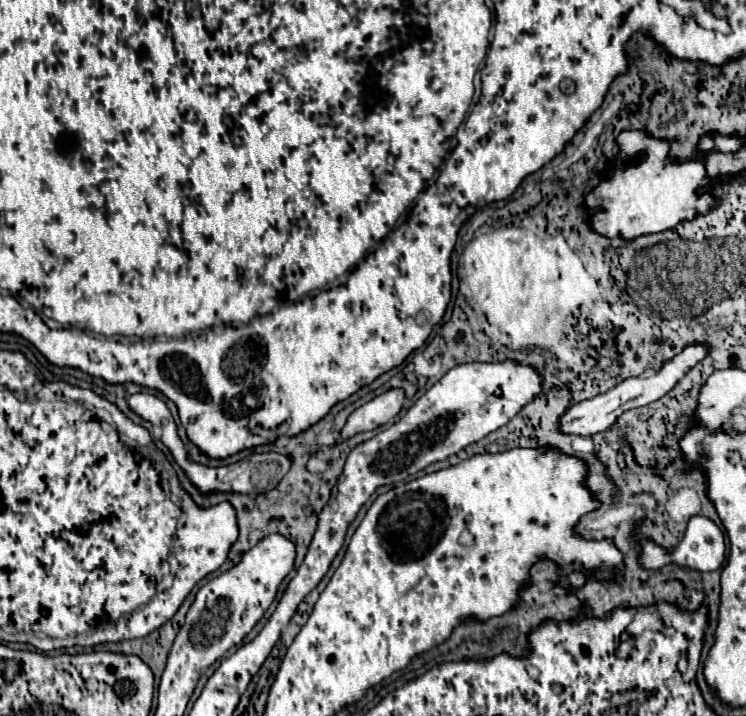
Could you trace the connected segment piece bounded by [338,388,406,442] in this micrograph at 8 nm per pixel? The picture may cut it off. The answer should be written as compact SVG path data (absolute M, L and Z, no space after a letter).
M390 388L384 394L372 398L370 402L366 402L364 406L360 406L358 410L352 412L346 426L338 434L338 442L346 440L346 438L350 438L358 432L374 430L374 428L390 422L400 412L404 398L406 396L404 396L402 388Z

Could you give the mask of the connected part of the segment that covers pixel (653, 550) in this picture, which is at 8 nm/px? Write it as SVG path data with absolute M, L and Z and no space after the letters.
M648 540L640 542L640 546L642 546L640 564L644 568L660 568L660 566L664 566L668 562L676 562L676 564L682 566L684 560L688 560L688 552L680 552L680 548L678 550L676 548L674 550L664 550L664 548L648 542Z

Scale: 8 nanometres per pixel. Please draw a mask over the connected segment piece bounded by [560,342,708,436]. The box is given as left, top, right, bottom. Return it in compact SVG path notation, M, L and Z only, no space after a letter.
M692 342L692 344L684 346L684 350L680 354L676 354L672 360L668 360L668 364L664 364L656 374L652 374L648 378L642 378L642 376L626 378L624 382L620 382L618 386L614 386L612 390L608 390L604 394L598 394L592 400L584 400L580 404L574 404L560 418L562 432L566 432L566 434L578 434L578 436L592 436L596 432L608 430L616 422L616 418L620 414L624 414L626 410L632 410L632 408L638 408L638 406L646 406L646 404L654 402L654 400L662 398L664 394L668 394L676 386L676 382L686 376L686 372L690 372L700 360L704 360L704 356L708 356L708 344Z

